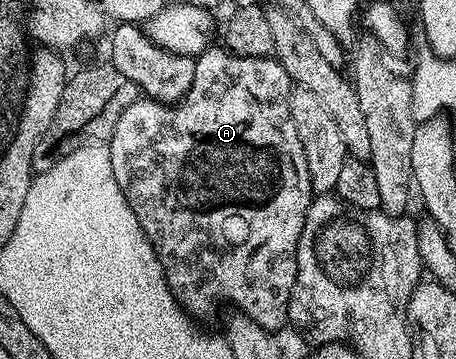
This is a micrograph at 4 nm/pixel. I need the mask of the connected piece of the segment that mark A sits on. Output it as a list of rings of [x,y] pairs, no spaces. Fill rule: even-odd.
[[[212,46],[195,57],[193,86],[189,86],[177,103],[150,98],[135,100],[133,106],[129,106],[125,114],[117,118],[117,126],[109,133],[113,178],[117,178],[117,186],[121,186],[133,214],[137,214],[137,222],[161,262],[167,285],[171,287],[176,302],[192,317],[209,315],[224,300],[232,304],[235,312],[244,312],[253,318],[253,322],[257,322],[257,326],[266,332],[278,333],[278,328],[288,323],[287,303],[297,278],[297,242],[301,238],[305,214],[313,199],[309,166],[305,166],[305,150],[301,150],[301,138],[297,134],[297,126],[293,126],[293,114],[289,114],[292,87],[289,74],[285,74],[278,60],[271,56],[236,56],[228,52],[226,47]]]

